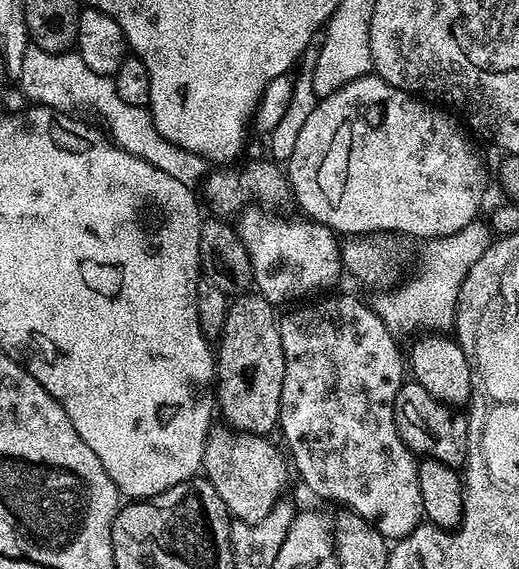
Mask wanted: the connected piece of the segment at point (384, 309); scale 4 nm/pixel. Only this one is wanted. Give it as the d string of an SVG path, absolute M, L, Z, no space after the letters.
M473 222L465 226L460 232L456 232L452 236L437 236L436 241L440 244L440 284L436 280L417 280L416 278L408 278L401 288L393 287L391 290L384 290L379 293L380 296L374 301L376 313L382 318L384 325L394 334L400 332L412 332L417 330L427 330L432 334L444 334L455 325L456 322L456 303L458 302L458 294L462 282L466 278L466 274L470 270L470 266L474 266L474 262L478 262L478 258L482 258L482 254L486 254L490 243L490 229L487 223Z

